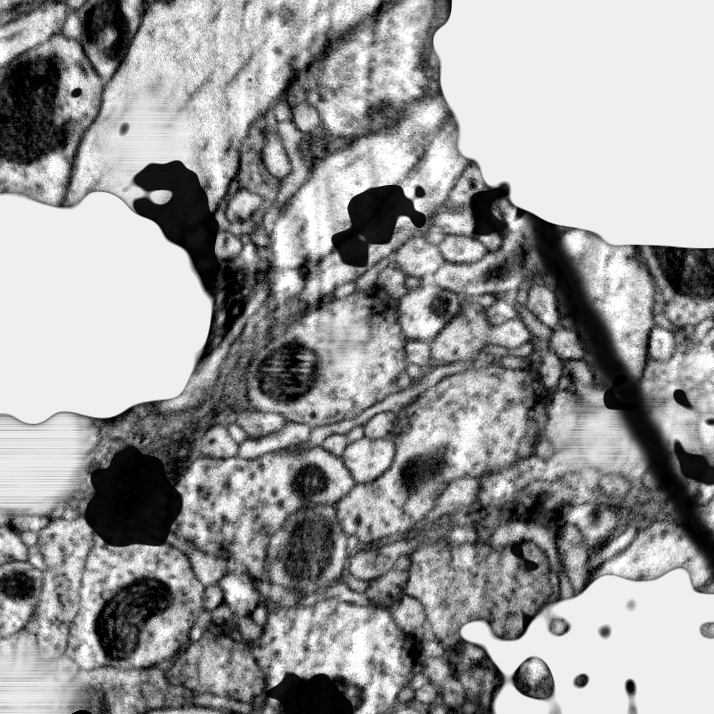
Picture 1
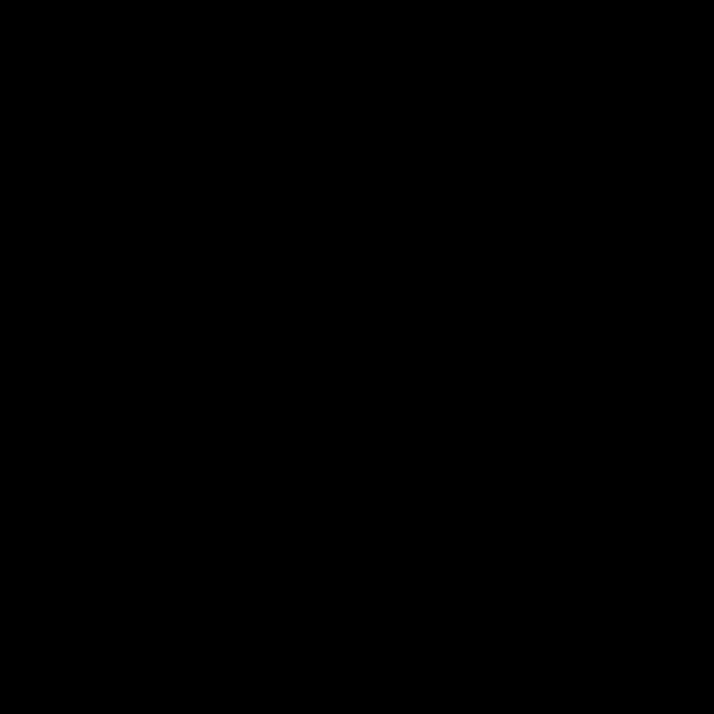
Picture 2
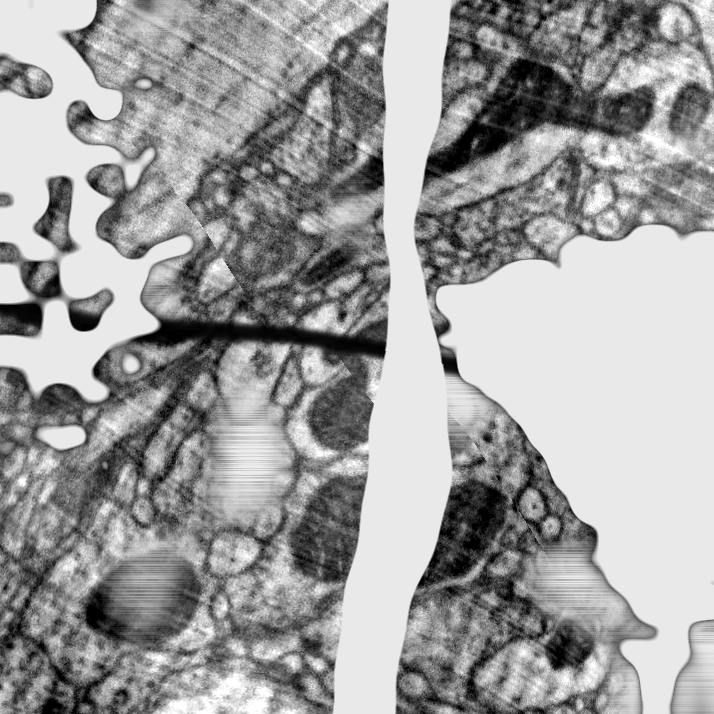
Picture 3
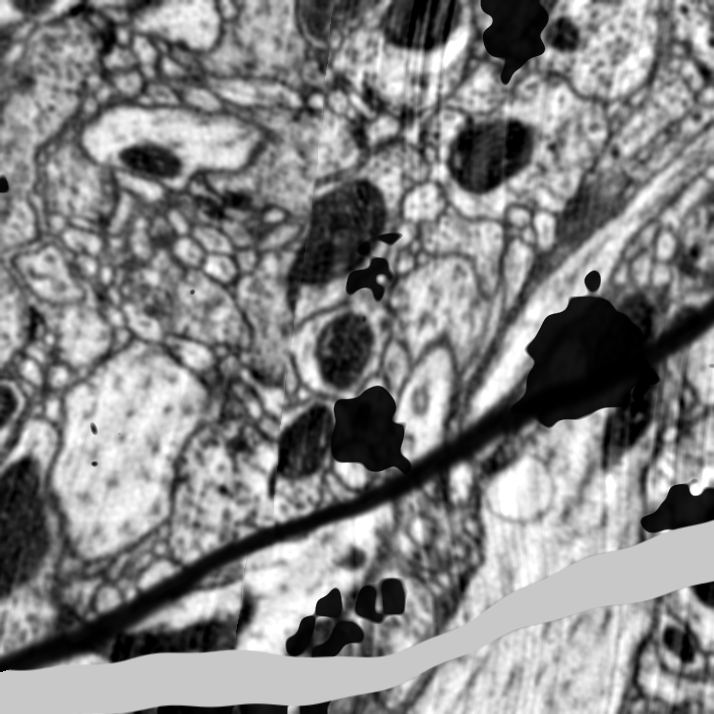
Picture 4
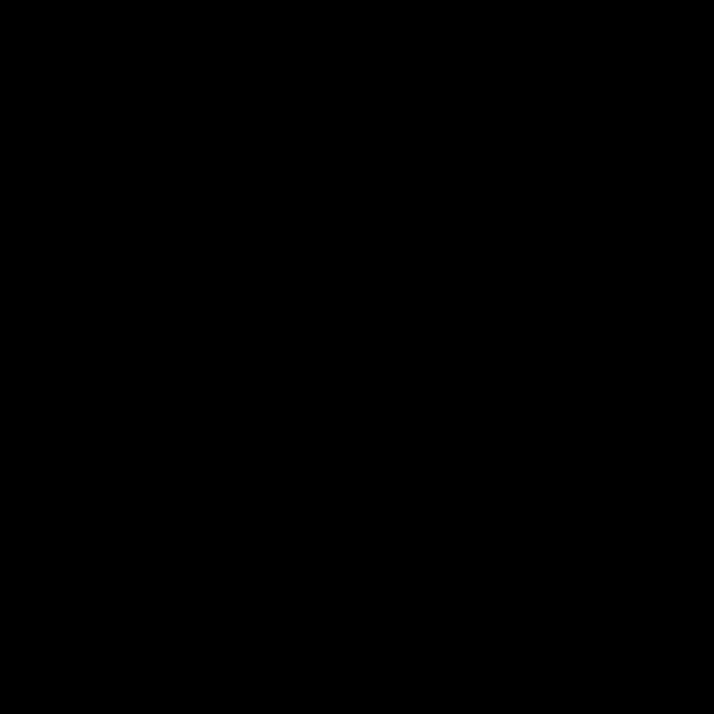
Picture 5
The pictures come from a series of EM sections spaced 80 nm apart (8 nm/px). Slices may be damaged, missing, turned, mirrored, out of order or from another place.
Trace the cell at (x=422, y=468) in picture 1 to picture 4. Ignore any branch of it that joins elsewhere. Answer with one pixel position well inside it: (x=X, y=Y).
(x=311, y=259)

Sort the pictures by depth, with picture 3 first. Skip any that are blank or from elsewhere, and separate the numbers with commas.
3, 4, 1

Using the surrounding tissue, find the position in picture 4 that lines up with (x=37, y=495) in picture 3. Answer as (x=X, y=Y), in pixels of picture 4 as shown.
(x=631, y=210)

